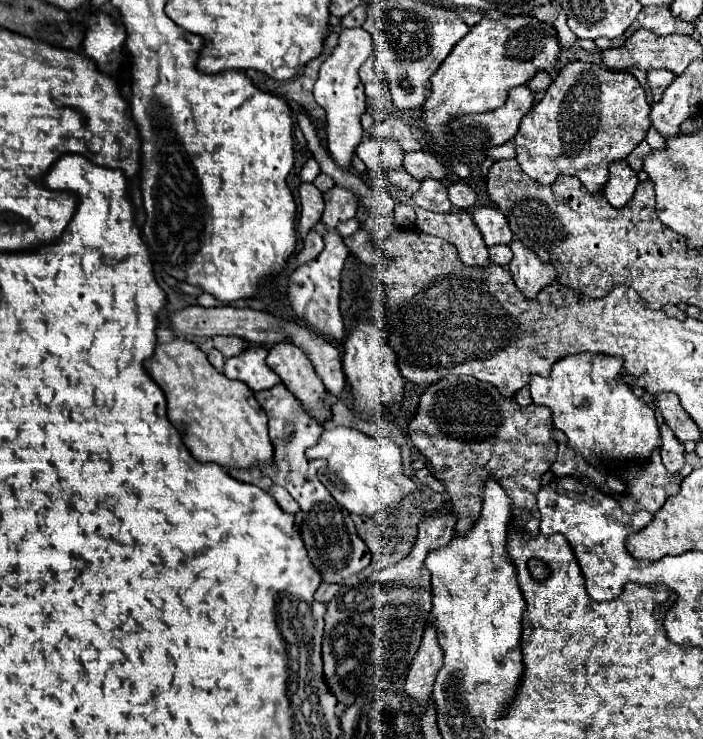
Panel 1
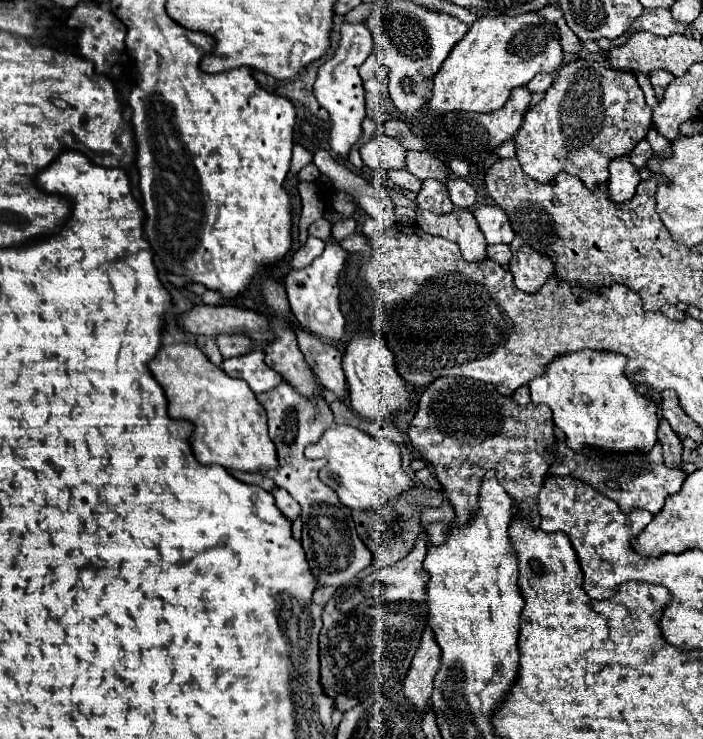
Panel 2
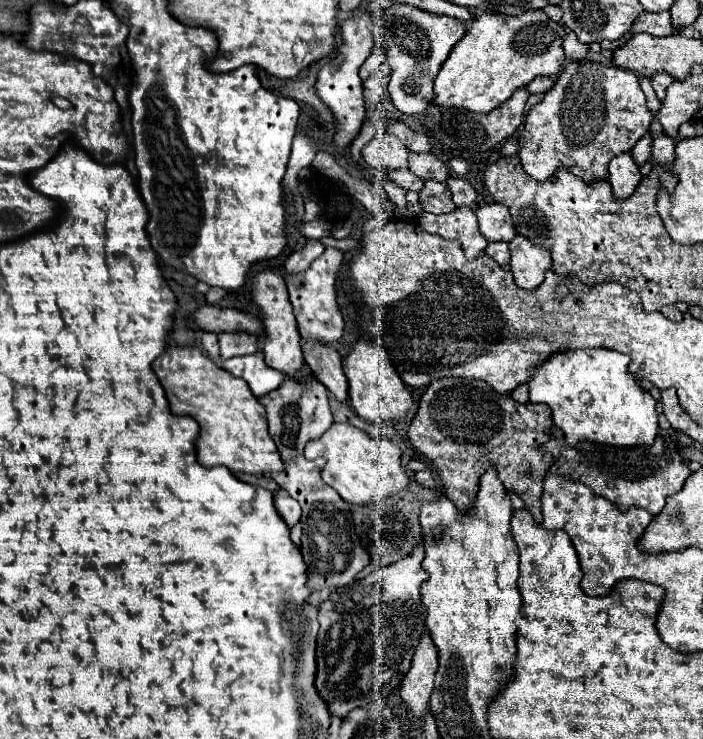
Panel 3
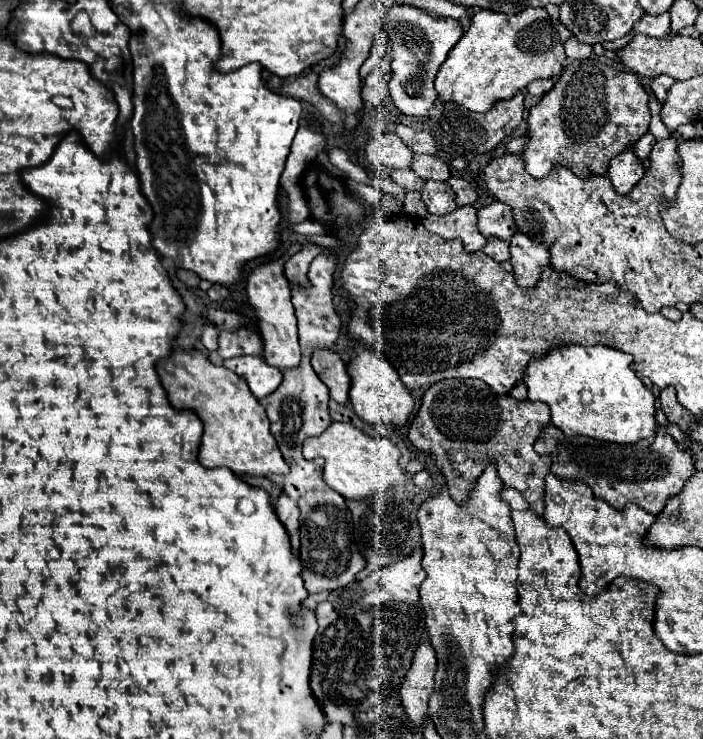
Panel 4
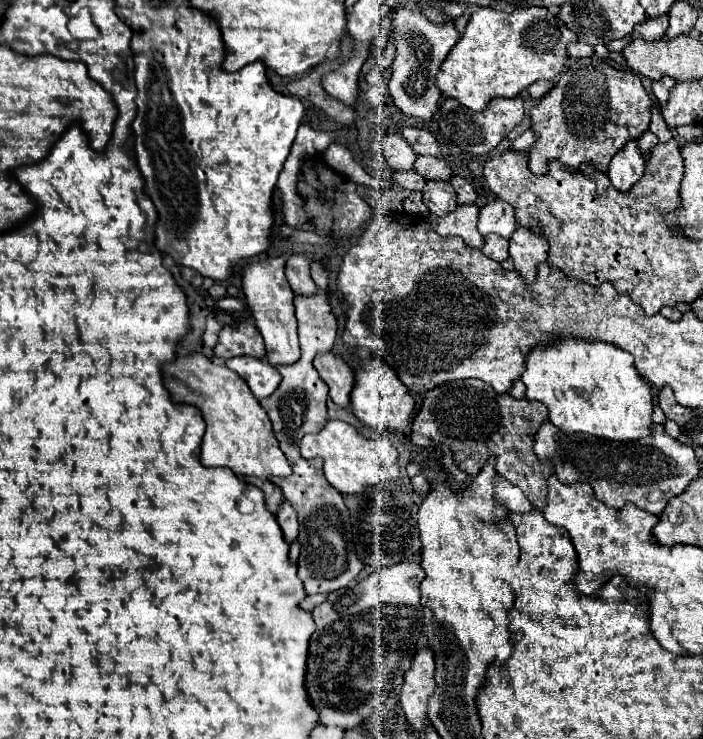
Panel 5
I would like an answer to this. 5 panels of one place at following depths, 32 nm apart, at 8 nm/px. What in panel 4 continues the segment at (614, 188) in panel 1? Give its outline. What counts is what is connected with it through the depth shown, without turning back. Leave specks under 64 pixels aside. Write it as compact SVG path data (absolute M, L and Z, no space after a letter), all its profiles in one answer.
M628 148L620 156L612 158L610 168L608 168L608 176L610 176L614 190L624 196L624 194L632 192L636 182L644 176L644 168L642 168L642 162L636 160L634 150Z

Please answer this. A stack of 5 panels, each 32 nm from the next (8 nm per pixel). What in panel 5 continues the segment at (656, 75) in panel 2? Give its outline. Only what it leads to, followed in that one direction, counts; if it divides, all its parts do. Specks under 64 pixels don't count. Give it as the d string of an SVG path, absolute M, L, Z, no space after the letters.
M664 76L664 80L654 80L654 82L652 82L652 92L654 92L654 96L658 98L660 106L668 102L668 96L670 96L670 90L674 88L674 84L676 84L676 80L666 78L666 76Z

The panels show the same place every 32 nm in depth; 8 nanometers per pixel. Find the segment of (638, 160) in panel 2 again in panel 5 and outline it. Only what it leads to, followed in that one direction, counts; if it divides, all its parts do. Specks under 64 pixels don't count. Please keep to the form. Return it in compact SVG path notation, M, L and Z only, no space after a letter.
M646 132L644 136L640 136L640 140L638 140L638 148L640 148L640 152L646 156L654 146L658 144L658 138L652 134L652 132Z

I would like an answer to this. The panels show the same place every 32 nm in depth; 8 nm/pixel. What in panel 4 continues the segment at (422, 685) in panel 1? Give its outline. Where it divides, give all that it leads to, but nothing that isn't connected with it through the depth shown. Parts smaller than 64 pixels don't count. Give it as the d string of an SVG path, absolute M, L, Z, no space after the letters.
M424 640L414 654L412 666L400 686L402 706L412 722L424 722L428 710L428 698L434 690L434 672L436 672L436 654L428 640Z

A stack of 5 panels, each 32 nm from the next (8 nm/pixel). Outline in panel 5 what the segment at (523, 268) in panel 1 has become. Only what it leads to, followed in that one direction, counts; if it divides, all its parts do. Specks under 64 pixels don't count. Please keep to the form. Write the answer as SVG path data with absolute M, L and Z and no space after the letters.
M518 226L510 238L510 258L522 280L532 284L538 274L538 264L548 260L548 244L542 236Z

